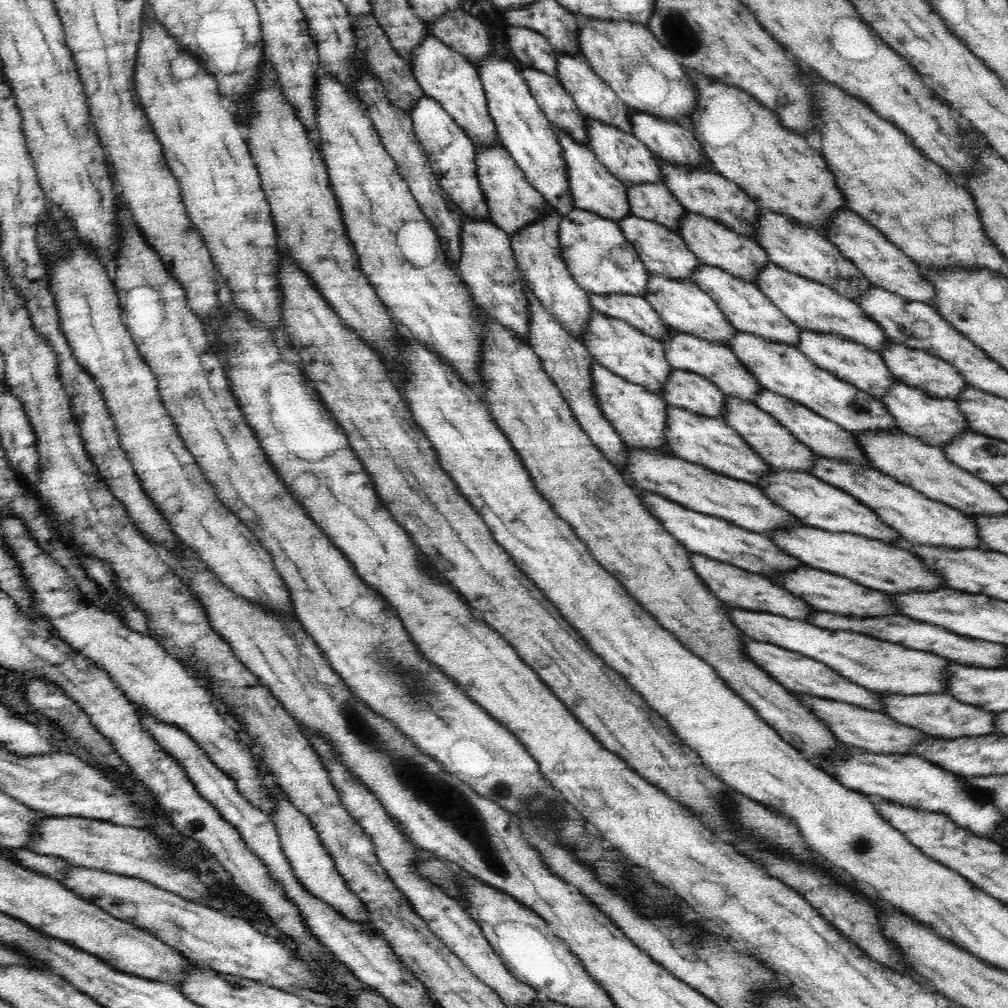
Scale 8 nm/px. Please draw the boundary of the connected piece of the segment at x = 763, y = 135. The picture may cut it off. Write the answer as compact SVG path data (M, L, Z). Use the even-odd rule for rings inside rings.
M685 68L685 72L697 90L698 98L696 110L690 118L691 121L702 120L698 116L698 114L702 114L702 106L710 104L712 98L720 98L720 96L742 102L742 108L752 116L752 122L744 130L744 136L740 130L736 134L738 142L724 142L724 146L706 146L708 140L702 138L704 134L700 130L695 132L694 136L704 149L715 172L736 183L746 192L750 200L759 204L760 208L784 215L802 227L816 229L820 234L826 236L833 223L831 220L838 211L846 206L843 194L836 184L836 177L828 169L820 150L816 152L814 148L810 148L812 140L783 128L776 114L763 108L748 93L744 93L738 88L732 88L732 86L724 86L720 81L708 79L688 68Z

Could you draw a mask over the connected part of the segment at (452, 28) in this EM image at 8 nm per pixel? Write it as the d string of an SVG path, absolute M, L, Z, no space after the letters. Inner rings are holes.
M461 8L442 15L427 29L474 66L493 54L494 47L484 24Z

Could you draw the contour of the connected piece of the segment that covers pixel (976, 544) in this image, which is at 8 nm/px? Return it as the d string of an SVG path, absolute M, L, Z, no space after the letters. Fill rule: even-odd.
M818 457L811 474L844 492L851 494L864 506L871 508L884 521L912 545L944 547L950 549L982 549L975 520L946 504L930 500L916 489L900 483L872 467L844 463L844 461Z

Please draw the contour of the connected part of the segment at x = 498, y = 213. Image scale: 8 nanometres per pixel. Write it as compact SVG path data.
M494 146L490 149L476 148L475 155L478 181L480 181L480 188L484 193L494 225L508 234L508 237L514 238L522 229L539 221L548 204L544 197L528 184L520 168L510 157L510 153L501 146Z

